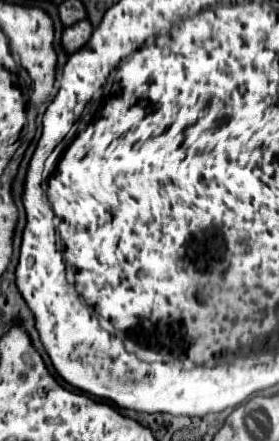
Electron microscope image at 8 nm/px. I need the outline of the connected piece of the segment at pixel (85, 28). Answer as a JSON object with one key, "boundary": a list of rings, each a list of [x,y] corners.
{"boundary":[[[81,20],[79,24],[67,28],[67,30],[63,32],[63,46],[65,46],[65,50],[67,50],[69,54],[77,52],[79,48],[83,48],[83,46],[89,42],[91,34],[93,34],[93,26],[91,26],[89,20]]]}

